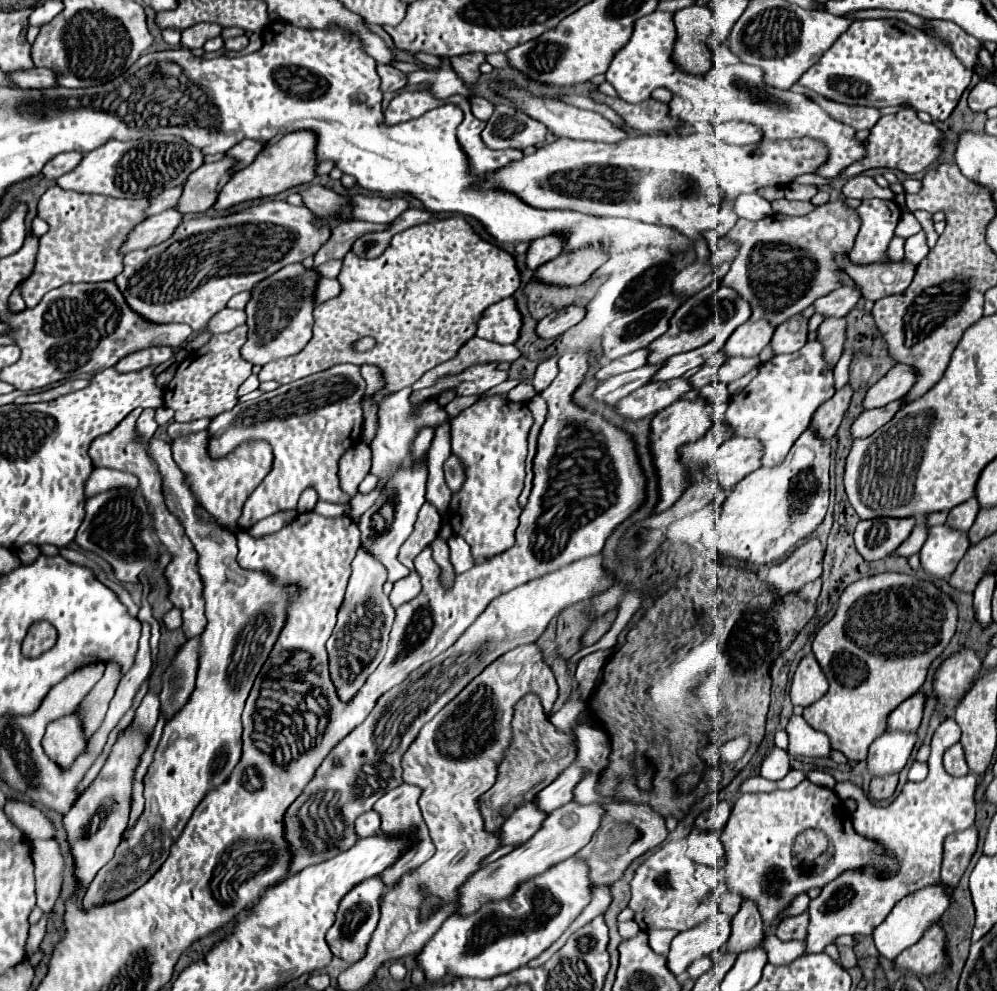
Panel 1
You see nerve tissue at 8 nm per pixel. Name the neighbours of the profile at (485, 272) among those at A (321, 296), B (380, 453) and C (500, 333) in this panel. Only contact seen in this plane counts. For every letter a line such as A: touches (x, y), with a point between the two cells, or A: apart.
A: touches (332, 297)
B: touches (378, 409)
C: touches (485, 309)

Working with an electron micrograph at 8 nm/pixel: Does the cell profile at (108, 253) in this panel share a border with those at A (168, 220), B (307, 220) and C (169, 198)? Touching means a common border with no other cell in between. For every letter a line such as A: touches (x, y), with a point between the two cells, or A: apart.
A: touches (126, 235)
B: touches (121, 270)
C: touches (146, 207)

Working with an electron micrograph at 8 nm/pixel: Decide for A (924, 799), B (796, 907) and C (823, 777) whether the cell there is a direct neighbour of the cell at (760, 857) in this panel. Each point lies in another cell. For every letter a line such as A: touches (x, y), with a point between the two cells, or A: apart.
A: touches (868, 864)
B: touches (790, 903)
C: touches (818, 783)

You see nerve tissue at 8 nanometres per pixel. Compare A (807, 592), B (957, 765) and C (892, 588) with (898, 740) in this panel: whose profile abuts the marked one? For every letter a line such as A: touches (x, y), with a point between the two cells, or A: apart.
A: apart
B: apart
C: touches (870, 745)

